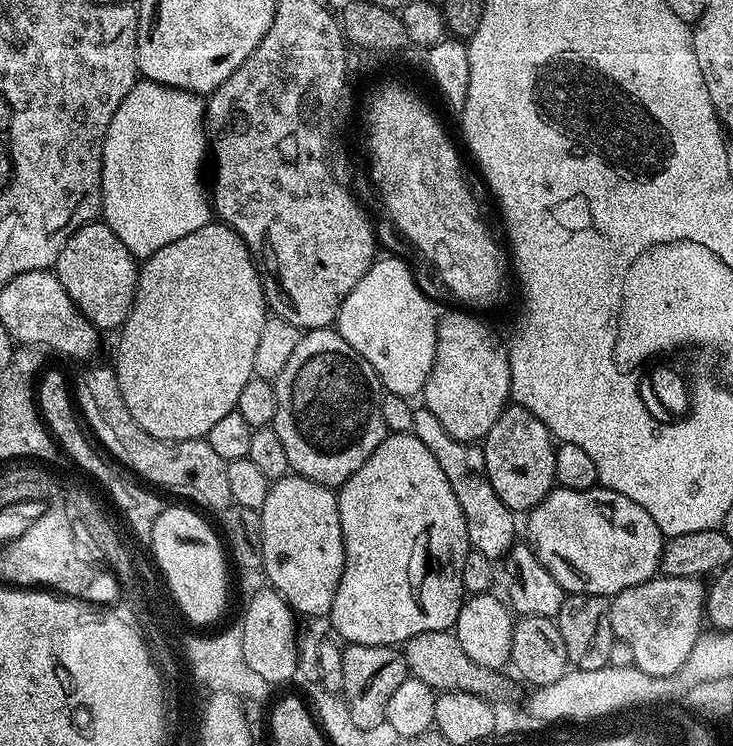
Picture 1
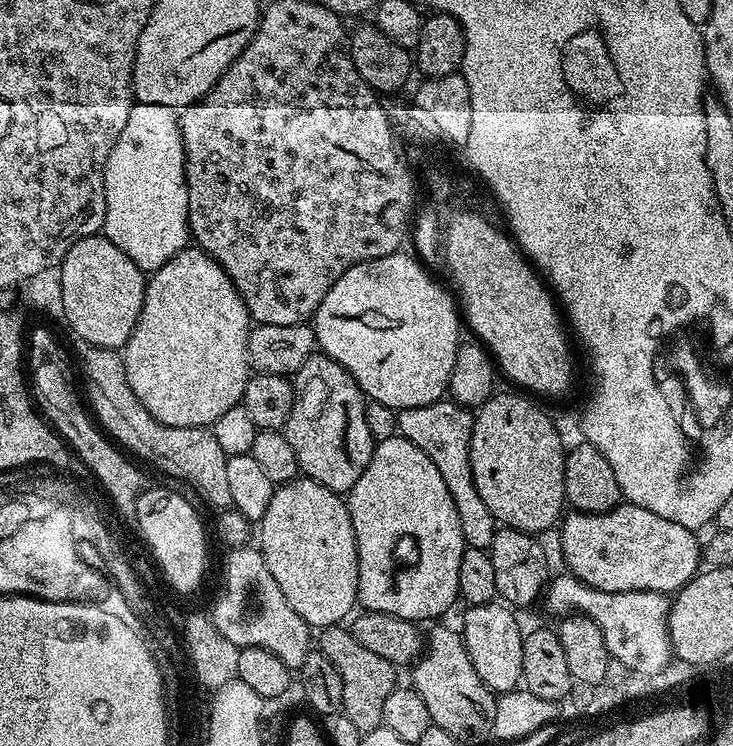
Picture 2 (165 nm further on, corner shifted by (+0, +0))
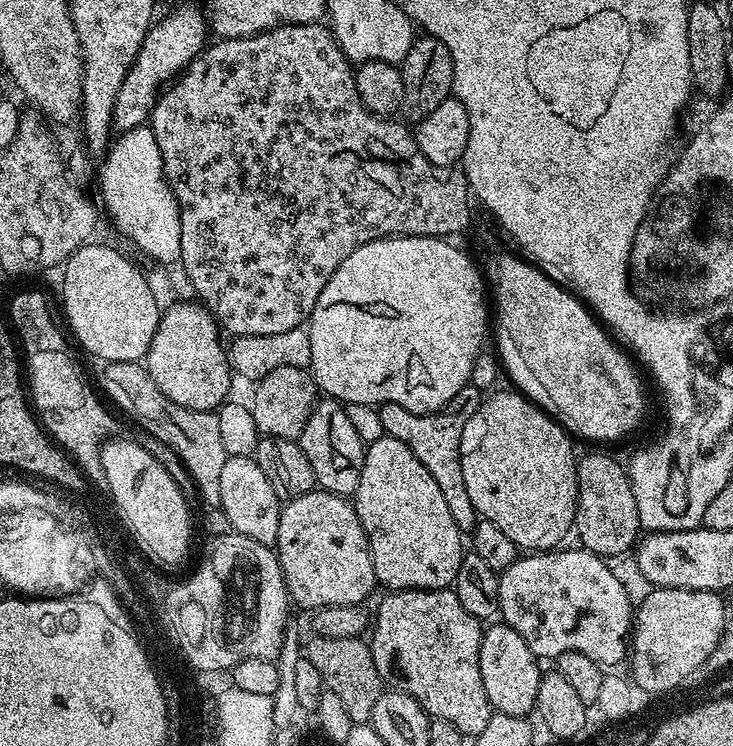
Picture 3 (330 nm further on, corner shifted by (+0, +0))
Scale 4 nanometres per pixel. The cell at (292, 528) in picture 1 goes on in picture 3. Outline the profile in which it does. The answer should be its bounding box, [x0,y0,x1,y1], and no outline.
[274,490,377,610]

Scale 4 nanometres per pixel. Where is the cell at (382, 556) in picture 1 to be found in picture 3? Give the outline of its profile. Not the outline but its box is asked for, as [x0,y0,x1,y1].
[354,435,466,592]

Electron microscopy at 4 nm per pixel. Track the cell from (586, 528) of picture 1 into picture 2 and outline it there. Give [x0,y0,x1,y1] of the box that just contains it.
[559,502,702,594]

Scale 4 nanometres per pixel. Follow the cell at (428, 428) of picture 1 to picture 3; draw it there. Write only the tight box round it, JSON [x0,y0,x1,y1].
[379,382,481,534]

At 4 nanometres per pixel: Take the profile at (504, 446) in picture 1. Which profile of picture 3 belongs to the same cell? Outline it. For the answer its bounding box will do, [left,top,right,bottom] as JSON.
[460,390,576,554]

